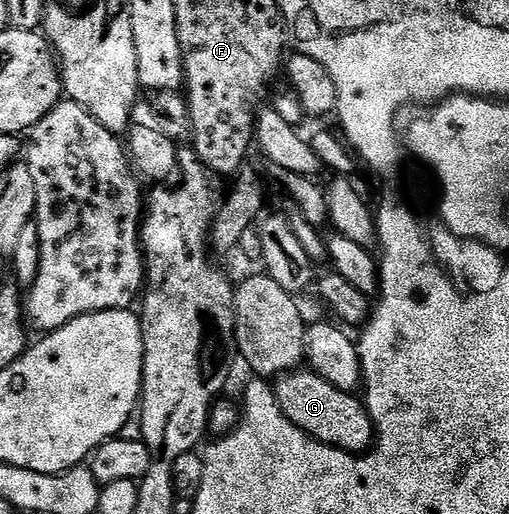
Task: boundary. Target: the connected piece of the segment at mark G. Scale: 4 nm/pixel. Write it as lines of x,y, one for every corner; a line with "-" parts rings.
294,370
276,381
277,401
286,418
299,430
344,452
364,454
375,443
373,419
354,393
344,392
312,370

